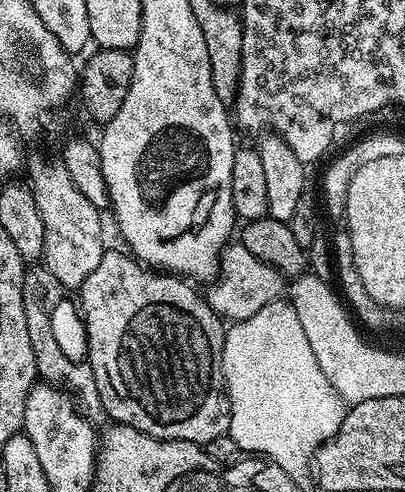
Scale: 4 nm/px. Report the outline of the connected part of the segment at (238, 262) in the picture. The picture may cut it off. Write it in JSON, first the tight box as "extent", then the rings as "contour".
{"extent":[204,241,284,321],"contour":[[[234,241],[223,250],[220,270],[209,287],[210,292],[205,292],[204,298],[211,309],[223,320],[237,321],[260,313],[266,303],[279,298],[284,291],[284,277],[277,268],[253,256],[241,242]]]}

